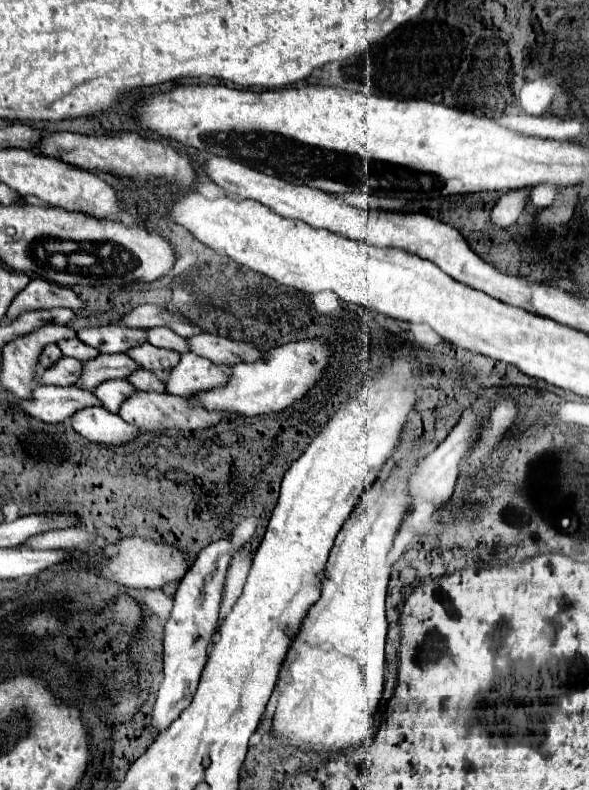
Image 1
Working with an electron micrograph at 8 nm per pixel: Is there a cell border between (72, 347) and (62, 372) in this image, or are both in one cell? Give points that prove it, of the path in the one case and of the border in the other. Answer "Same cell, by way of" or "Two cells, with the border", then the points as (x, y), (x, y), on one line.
Two cells, with the border (64, 356), (72, 357), (83, 362)

